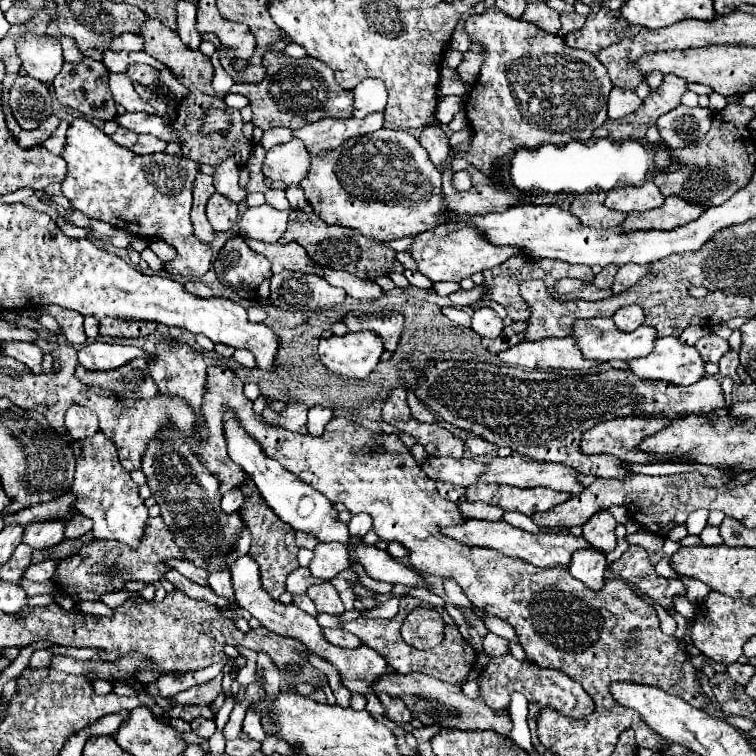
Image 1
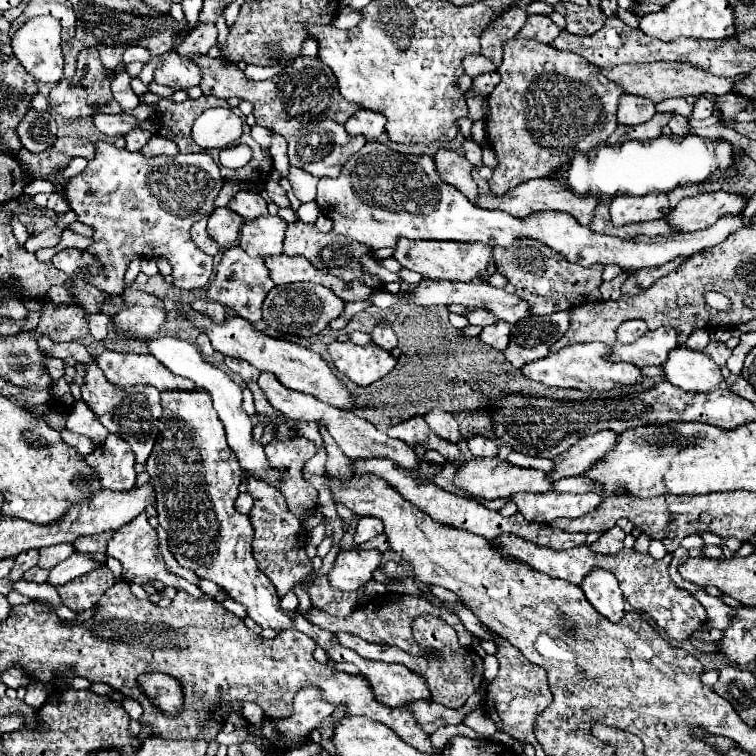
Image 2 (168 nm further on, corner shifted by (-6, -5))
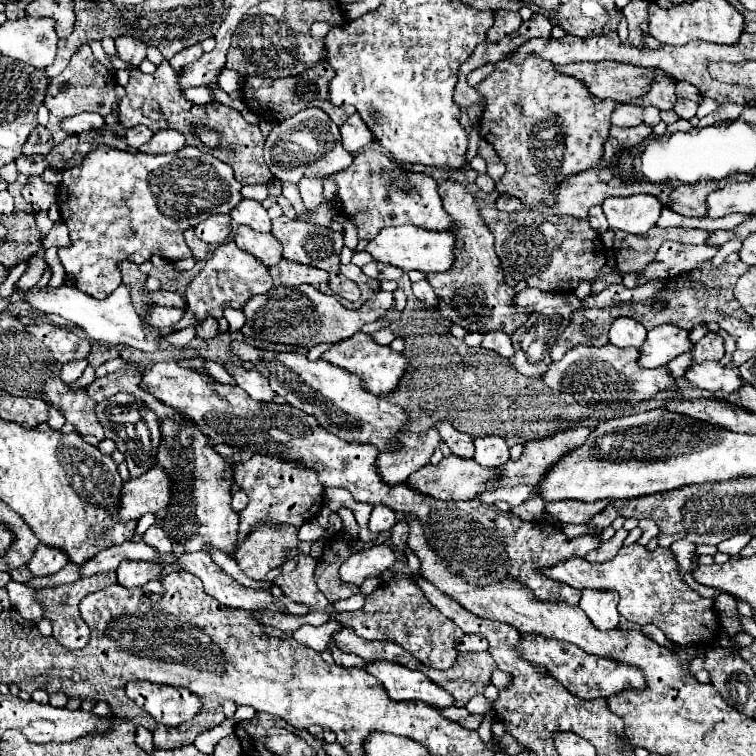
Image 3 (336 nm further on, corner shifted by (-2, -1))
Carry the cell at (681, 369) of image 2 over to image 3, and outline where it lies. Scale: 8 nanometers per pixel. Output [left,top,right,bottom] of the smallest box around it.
[685,361,743,393]

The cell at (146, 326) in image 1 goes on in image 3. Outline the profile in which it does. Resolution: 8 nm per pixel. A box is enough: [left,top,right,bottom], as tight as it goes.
[145,307,185,329]

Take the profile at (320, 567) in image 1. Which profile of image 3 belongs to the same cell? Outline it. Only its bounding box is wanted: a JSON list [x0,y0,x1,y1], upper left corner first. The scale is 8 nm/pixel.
[341,543,397,585]

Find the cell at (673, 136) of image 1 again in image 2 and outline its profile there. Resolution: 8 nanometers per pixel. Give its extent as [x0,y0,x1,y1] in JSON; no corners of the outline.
[669,115,689,137]

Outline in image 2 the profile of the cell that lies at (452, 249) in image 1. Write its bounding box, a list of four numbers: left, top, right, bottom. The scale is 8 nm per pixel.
[395,239,493,281]

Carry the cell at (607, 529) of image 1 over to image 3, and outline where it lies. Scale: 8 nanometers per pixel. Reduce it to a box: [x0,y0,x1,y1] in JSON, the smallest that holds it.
[585,529,627,563]

